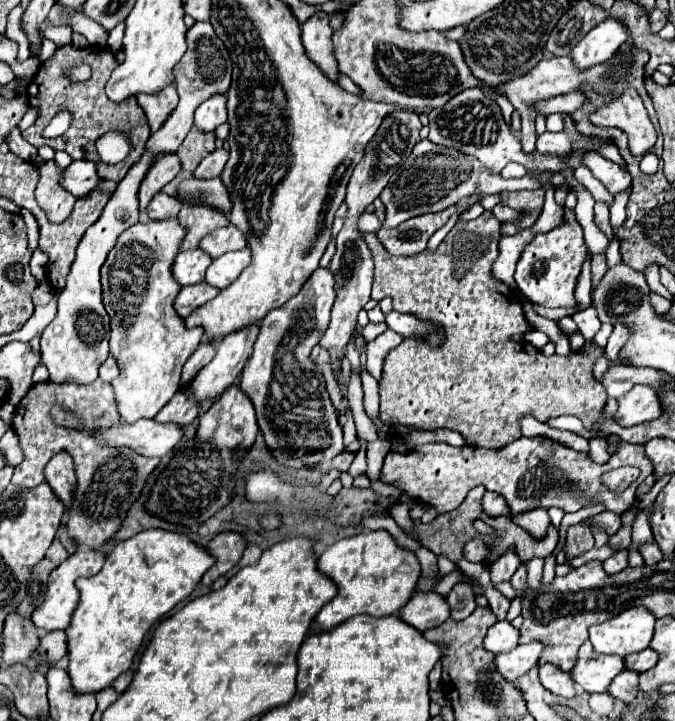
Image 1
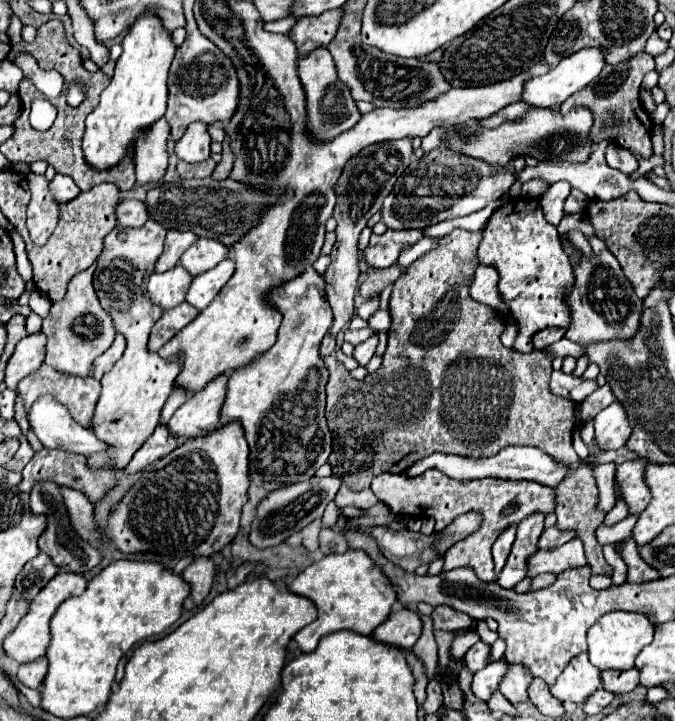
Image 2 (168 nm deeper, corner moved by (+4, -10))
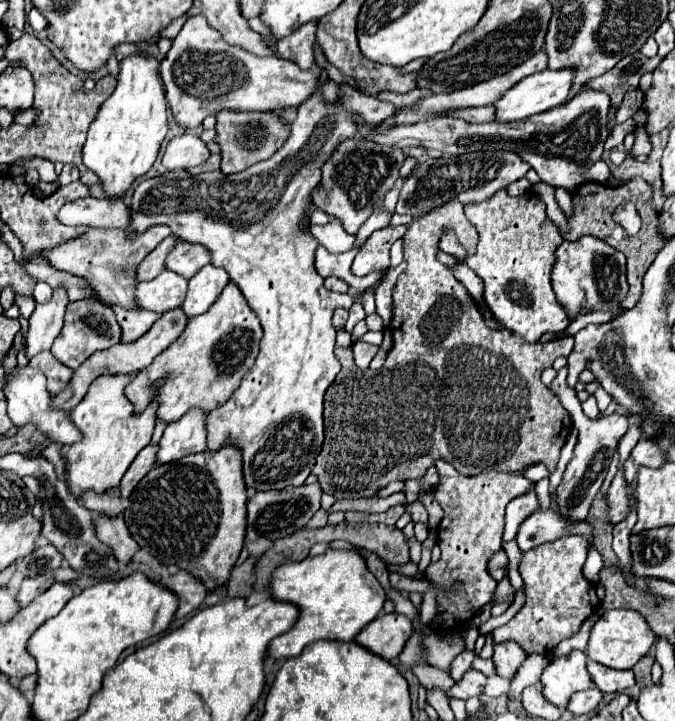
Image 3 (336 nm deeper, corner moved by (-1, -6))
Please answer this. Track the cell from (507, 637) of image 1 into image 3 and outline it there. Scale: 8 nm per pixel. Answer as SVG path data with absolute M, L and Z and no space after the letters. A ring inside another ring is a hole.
M463 650L459 656L455 656L453 658L453 662L451 662L451 670L449 670L449 676L457 682L457 680L461 680L461 676L471 668L471 662L473 662L473 652L469 652L469 650Z

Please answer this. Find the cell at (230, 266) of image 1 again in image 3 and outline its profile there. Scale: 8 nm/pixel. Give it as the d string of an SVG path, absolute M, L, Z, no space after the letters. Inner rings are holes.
M211 264L203 266L189 280L189 290L185 302L181 304L181 310L185 312L187 318L207 312L227 284L229 284L229 274L223 268L215 268Z

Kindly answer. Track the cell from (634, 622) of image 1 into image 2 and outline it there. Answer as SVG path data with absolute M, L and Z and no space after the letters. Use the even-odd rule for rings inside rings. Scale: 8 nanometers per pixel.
M610 612L602 616L590 630L588 630L588 654L590 662L600 670L630 670L634 668L636 656L642 652L644 646L654 640L654 626L652 622L638 612Z

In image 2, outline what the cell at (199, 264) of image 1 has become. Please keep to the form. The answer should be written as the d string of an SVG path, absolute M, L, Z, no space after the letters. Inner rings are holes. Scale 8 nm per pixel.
M178 264L172 270L166 270L162 274L158 274L158 272L152 274L146 290L154 304L160 304L164 310L168 310L168 308L174 308L184 302L192 280L194 278L190 276L190 272L186 272Z

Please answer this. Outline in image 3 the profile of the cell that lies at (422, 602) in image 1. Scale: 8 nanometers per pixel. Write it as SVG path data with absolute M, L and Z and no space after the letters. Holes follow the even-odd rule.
M381 614L377 616L367 628L359 632L355 642L369 652L381 656L383 660L393 660L401 654L405 642L413 634L411 620L405 618L403 614Z

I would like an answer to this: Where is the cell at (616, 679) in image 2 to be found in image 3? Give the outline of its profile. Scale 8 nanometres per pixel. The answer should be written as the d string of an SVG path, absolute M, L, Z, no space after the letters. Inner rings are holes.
M593 660L587 662L587 672L591 672L591 680L601 692L615 694L615 692L631 688L635 684L635 676L631 670L611 670L603 664L595 664Z

